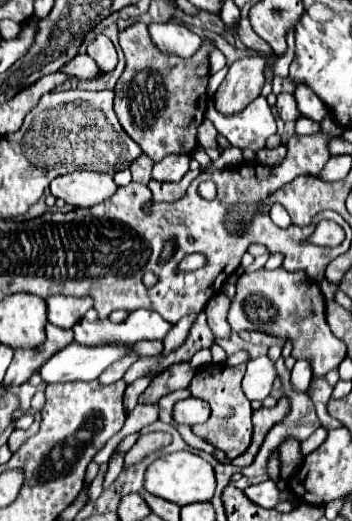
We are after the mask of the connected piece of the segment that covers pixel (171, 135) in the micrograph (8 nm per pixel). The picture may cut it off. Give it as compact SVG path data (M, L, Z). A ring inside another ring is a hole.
M135 23L119 33L119 45L125 53L127 65L123 75L117 79L115 85L115 113L119 117L121 127L129 133L129 137L149 155L153 161L161 161L165 155L171 153L187 153L191 155L197 147L197 129L205 119L205 103L207 103L207 81L209 81L209 53L215 49L213 41L205 39L201 49L191 59L179 59L173 55L165 55L157 51L151 43L147 25Z

